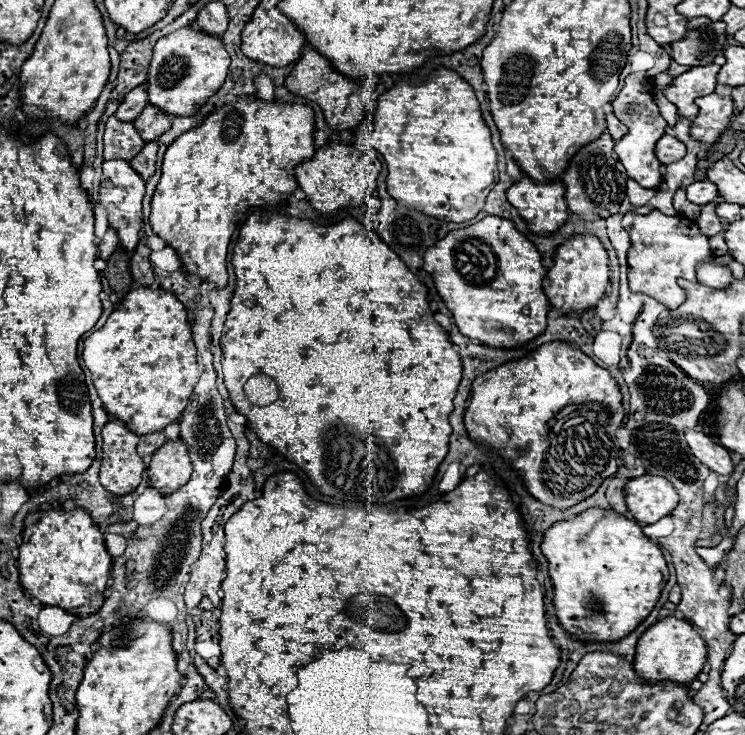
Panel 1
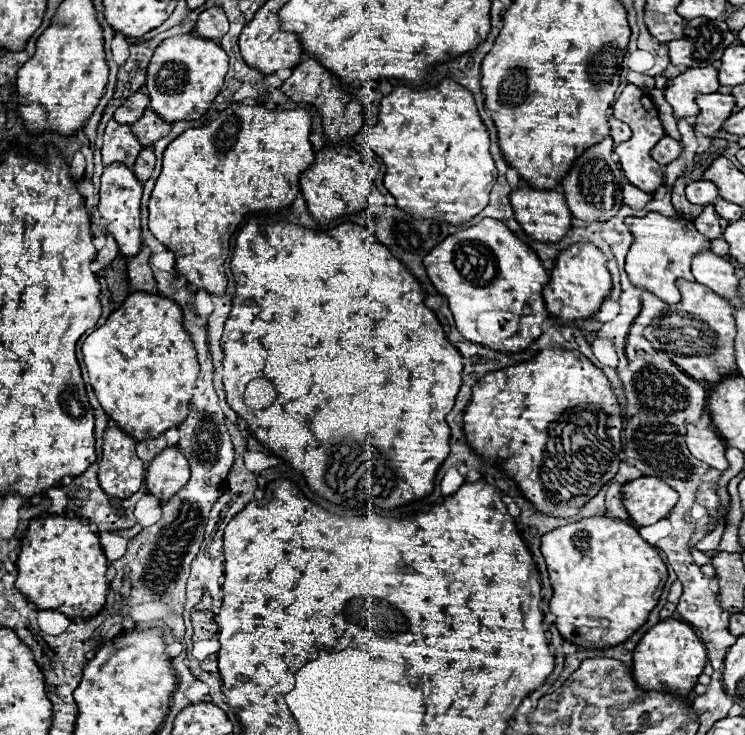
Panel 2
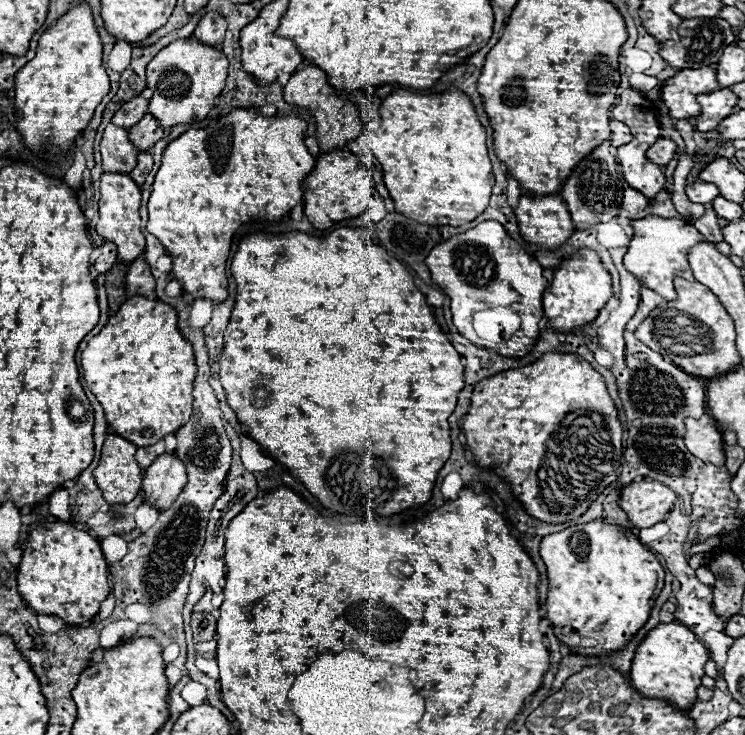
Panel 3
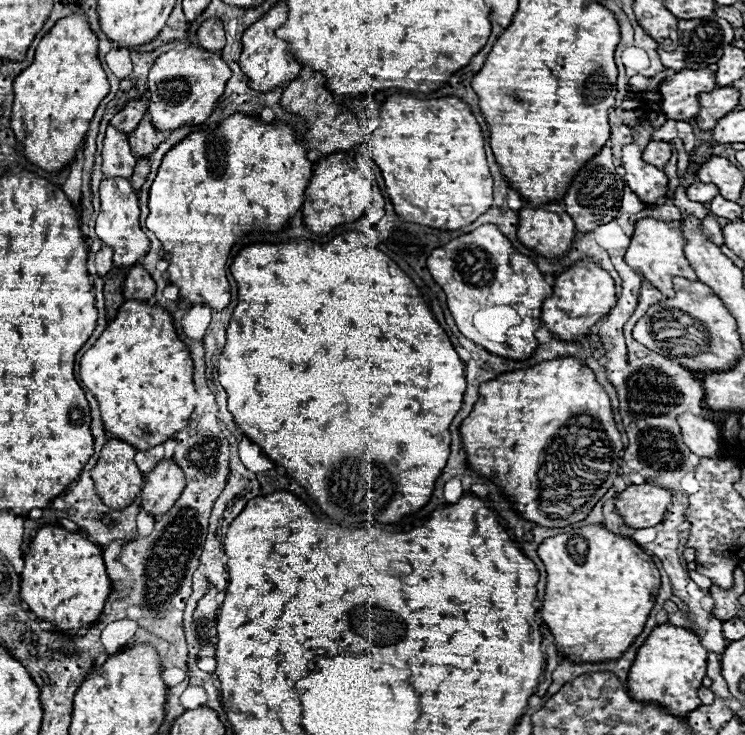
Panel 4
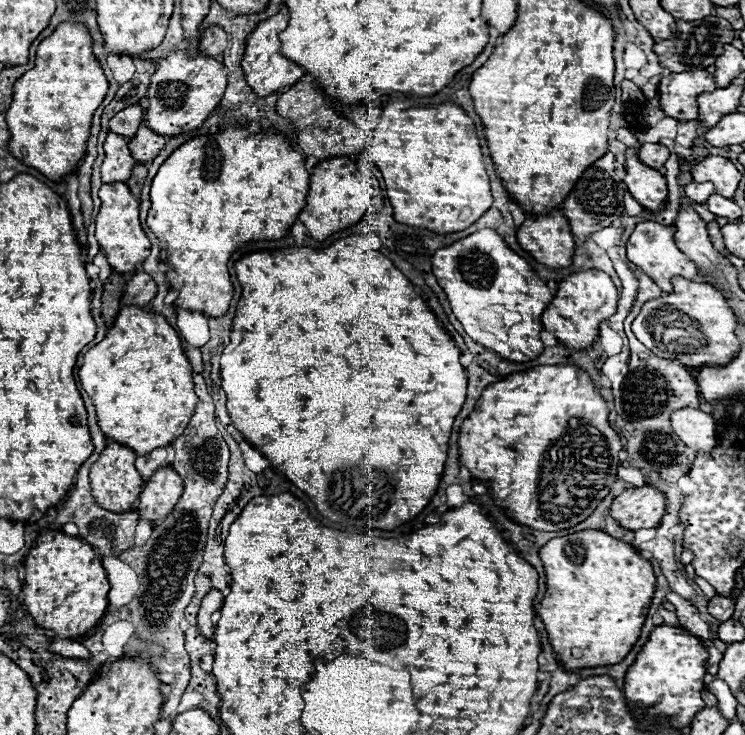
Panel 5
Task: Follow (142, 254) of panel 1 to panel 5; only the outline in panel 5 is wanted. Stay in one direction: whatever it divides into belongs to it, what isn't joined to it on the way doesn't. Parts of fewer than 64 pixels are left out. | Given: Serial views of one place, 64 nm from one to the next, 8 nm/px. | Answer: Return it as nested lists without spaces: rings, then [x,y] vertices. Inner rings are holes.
[[[134,272],[130,282],[126,284],[124,296],[122,296],[122,304],[124,306],[138,306],[138,308],[146,308],[152,298],[156,296],[156,284],[152,280],[152,276],[148,276],[146,272]]]

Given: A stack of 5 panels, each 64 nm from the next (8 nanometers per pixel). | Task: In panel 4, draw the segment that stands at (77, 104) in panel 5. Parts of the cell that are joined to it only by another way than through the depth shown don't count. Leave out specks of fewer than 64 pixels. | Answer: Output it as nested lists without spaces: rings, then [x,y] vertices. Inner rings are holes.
[[[82,16],[74,18],[62,18],[54,24],[50,34],[40,40],[36,48],[36,58],[30,68],[26,68],[18,78],[14,80],[14,104],[10,114],[10,126],[16,136],[16,150],[42,170],[56,174],[72,164],[76,158],[76,152],[82,148],[88,124],[102,102],[102,98],[110,92],[110,84],[106,78],[106,72],[98,60],[98,38],[94,38],[94,32],[90,30],[88,22]]]

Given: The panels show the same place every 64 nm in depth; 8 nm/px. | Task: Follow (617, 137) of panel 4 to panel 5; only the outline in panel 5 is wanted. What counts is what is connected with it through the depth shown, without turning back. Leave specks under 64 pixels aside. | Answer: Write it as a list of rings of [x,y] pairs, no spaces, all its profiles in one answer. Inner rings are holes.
[[[620,128],[620,130],[616,130],[616,138],[620,140],[620,142],[624,142],[628,148],[634,148],[634,150],[638,150],[642,144],[640,144],[640,140],[630,132],[630,130],[626,130],[626,128]]]

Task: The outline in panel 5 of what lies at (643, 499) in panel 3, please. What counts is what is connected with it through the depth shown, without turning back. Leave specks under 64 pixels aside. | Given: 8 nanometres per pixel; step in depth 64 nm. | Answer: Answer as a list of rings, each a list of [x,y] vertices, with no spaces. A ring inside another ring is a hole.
[[[652,486],[628,488],[614,498],[610,506],[610,516],[626,530],[656,528],[664,516],[666,498]]]

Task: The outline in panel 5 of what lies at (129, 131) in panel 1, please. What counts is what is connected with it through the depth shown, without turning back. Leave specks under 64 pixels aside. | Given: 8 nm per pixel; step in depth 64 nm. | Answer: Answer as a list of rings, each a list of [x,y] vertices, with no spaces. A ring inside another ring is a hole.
[[[108,134],[104,142],[106,160],[102,162],[102,182],[126,182],[136,166],[128,150],[128,140],[118,134]]]

